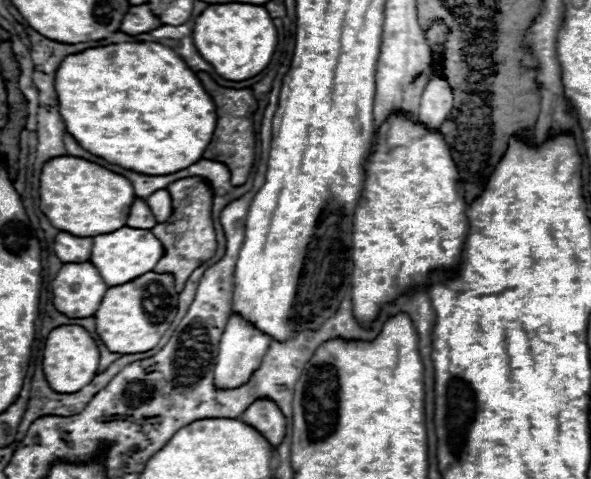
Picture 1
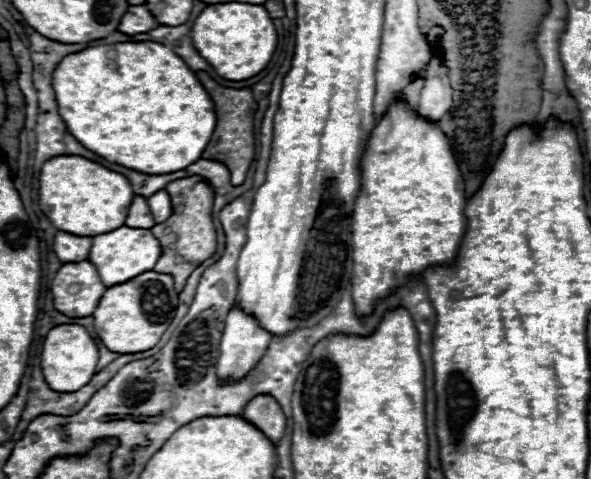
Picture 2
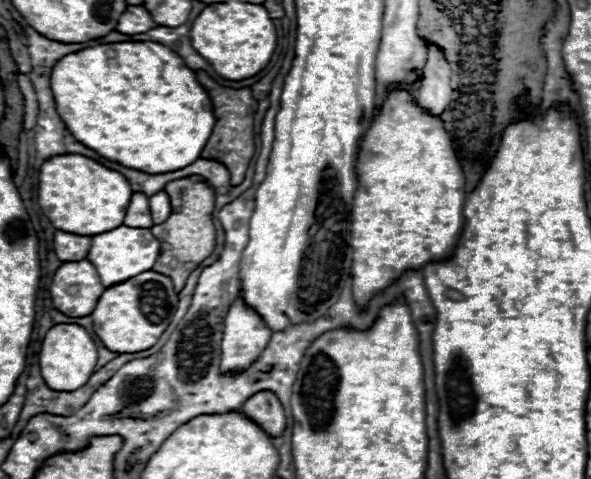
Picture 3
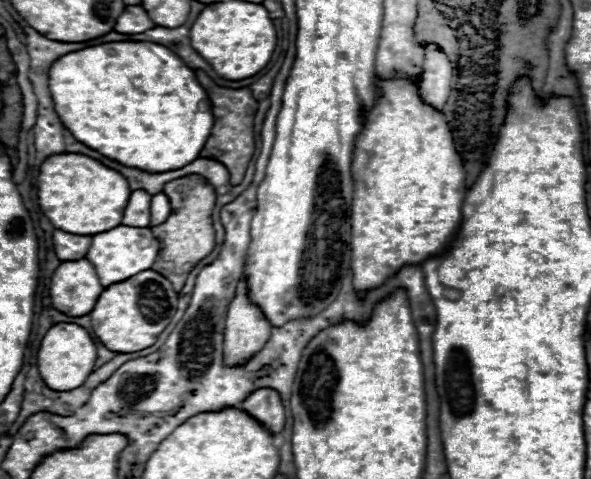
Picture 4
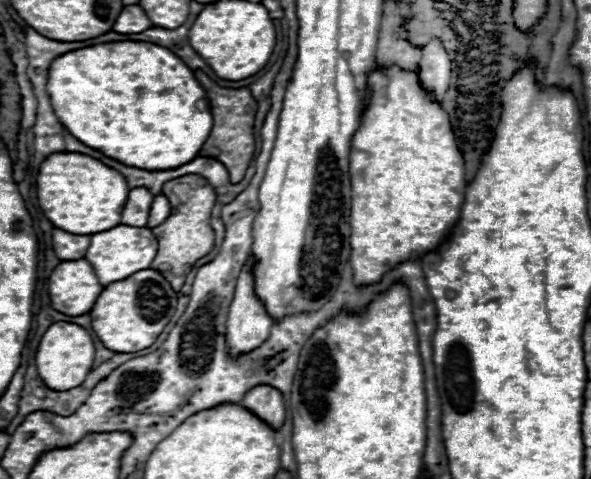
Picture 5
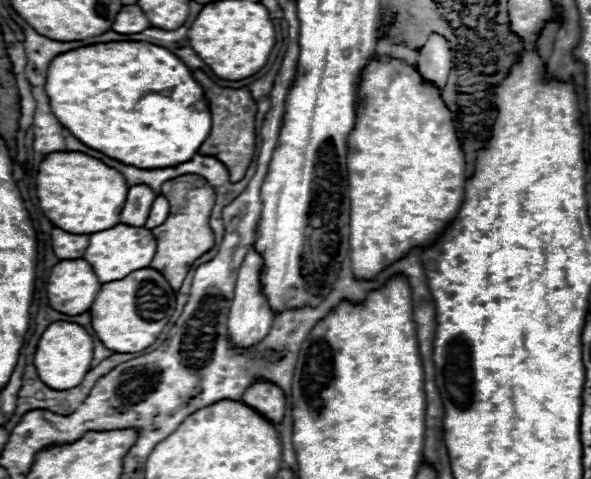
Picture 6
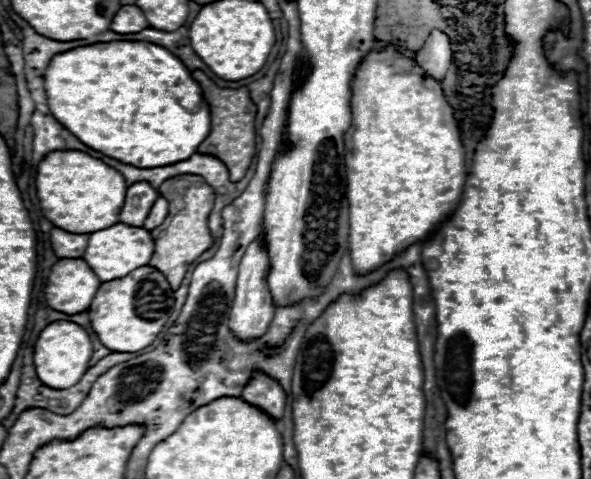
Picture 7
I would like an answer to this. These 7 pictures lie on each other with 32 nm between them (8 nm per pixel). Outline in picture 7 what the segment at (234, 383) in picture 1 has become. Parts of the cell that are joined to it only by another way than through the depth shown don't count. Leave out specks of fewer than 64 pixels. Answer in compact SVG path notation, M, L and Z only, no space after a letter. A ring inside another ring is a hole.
M258 236L248 248L246 254L238 266L238 280L236 280L236 298L232 304L232 312L230 312L230 330L234 332L234 336L242 342L250 342L250 340L258 340L260 336L264 336L266 328L270 326L272 318L274 318L274 306L272 306L272 296L268 292L266 286L266 274L268 274L268 256L266 250L260 248L260 238Z

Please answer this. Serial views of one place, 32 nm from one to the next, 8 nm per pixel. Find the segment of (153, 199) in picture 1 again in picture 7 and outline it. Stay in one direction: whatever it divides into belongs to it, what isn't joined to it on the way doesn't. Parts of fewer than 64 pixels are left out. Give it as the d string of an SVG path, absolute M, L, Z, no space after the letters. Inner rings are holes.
M160 196L160 198L154 202L154 206L152 206L152 210L150 210L150 214L148 214L148 218L146 218L146 222L144 222L142 228L154 230L156 226L160 226L160 224L164 222L166 216L168 216L168 202Z

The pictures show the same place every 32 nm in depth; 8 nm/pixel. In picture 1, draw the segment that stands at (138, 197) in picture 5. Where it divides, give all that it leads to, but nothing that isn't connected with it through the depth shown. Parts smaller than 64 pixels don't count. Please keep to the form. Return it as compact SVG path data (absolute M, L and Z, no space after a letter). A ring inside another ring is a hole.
M136 198L134 204L132 204L132 208L130 208L130 216L128 216L126 226L150 230L150 228L154 228L156 224L158 224L158 222L156 222L156 218L152 216L150 208L146 206L146 202L144 202L142 198Z

